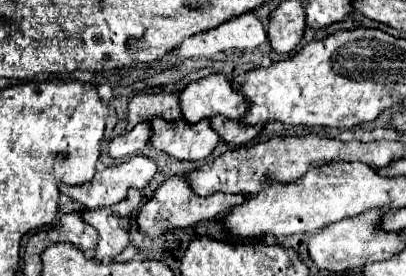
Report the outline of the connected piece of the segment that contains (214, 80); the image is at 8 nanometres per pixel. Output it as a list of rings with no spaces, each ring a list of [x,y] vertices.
[[[208,75],[204,79],[192,81],[180,93],[182,119],[196,123],[200,119],[210,119],[212,115],[222,115],[226,119],[238,121],[246,111],[244,97],[240,97],[224,75]]]

